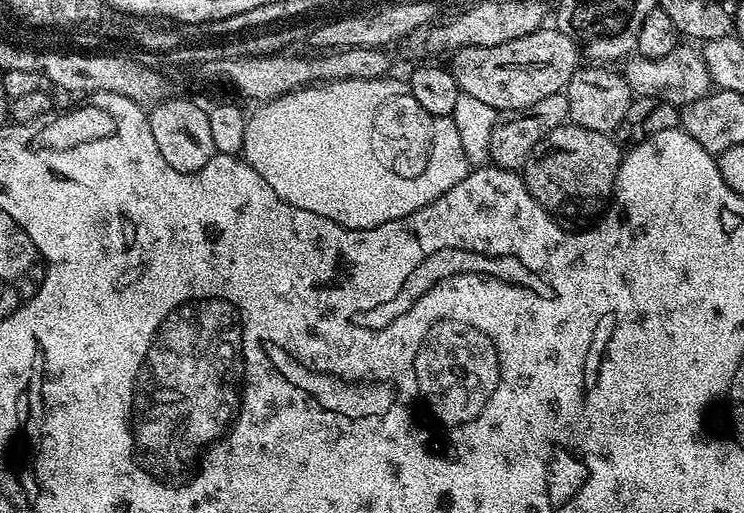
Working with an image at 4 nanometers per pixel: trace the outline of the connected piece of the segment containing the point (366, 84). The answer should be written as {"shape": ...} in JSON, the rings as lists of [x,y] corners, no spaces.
{"shape":[[[384,79],[382,80],[342,80],[332,83],[321,83],[319,86],[299,88],[276,100],[261,103],[256,113],[247,117],[246,138],[244,139],[243,159],[247,160],[255,172],[266,178],[268,185],[286,202],[298,206],[302,210],[310,210],[314,214],[322,214],[322,218],[330,218],[338,222],[343,228],[373,228],[382,226],[391,220],[397,220],[405,216],[410,210],[408,204],[408,192],[410,186],[404,180],[396,180],[392,172],[384,172],[384,168],[376,168],[376,160],[372,160],[372,152],[368,152],[368,116],[372,116],[372,108],[384,100]]]}

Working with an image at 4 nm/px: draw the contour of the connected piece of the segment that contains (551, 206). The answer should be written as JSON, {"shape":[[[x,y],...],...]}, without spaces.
{"shape":[[[565,122],[546,134],[538,146],[534,146],[522,169],[524,185],[553,217],[561,221],[595,221],[607,209],[616,191],[622,148],[612,139],[607,132],[586,130],[577,124]]]}

